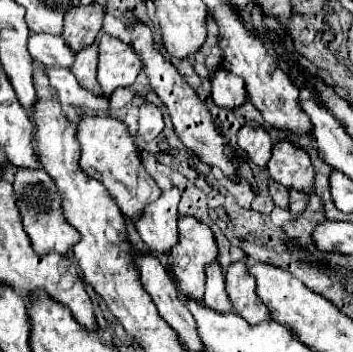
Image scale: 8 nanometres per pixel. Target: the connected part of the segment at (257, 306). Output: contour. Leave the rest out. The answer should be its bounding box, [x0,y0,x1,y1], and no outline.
[226,261,270,323]

